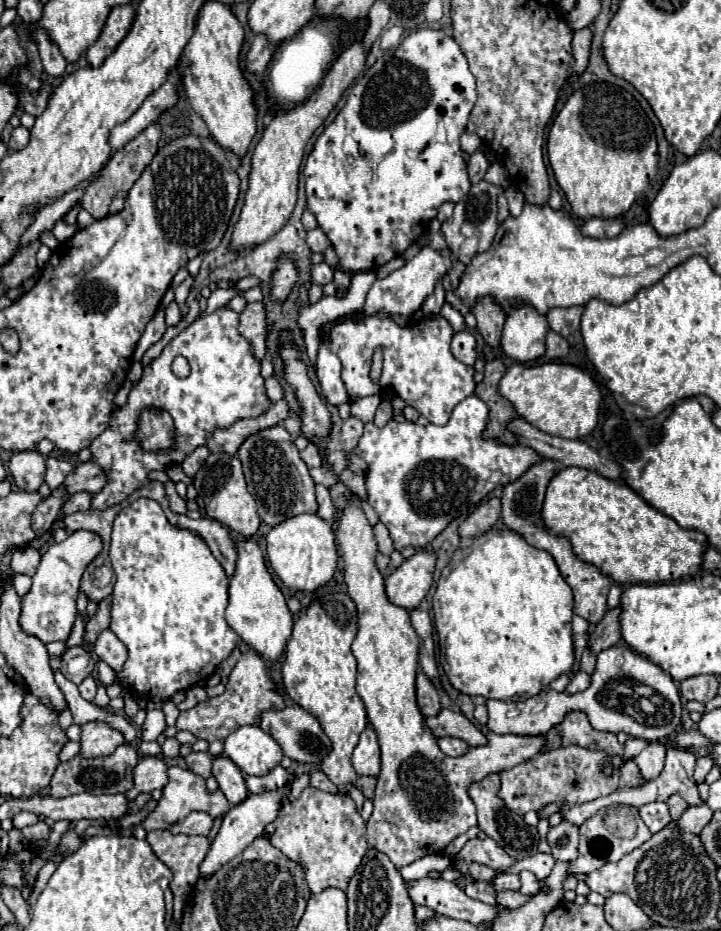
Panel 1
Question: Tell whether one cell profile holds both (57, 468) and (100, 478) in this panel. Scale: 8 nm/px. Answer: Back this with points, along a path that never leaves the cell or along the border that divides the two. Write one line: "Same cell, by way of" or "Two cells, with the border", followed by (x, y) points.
Two cells, with the border (63, 486), (64, 481), (69, 477), (69, 475), (71, 475), (74, 472), (75, 465)

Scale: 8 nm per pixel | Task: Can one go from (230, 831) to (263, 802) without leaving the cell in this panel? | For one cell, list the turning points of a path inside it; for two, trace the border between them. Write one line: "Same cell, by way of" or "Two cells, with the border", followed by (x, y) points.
Same cell, by way of (243, 816)

